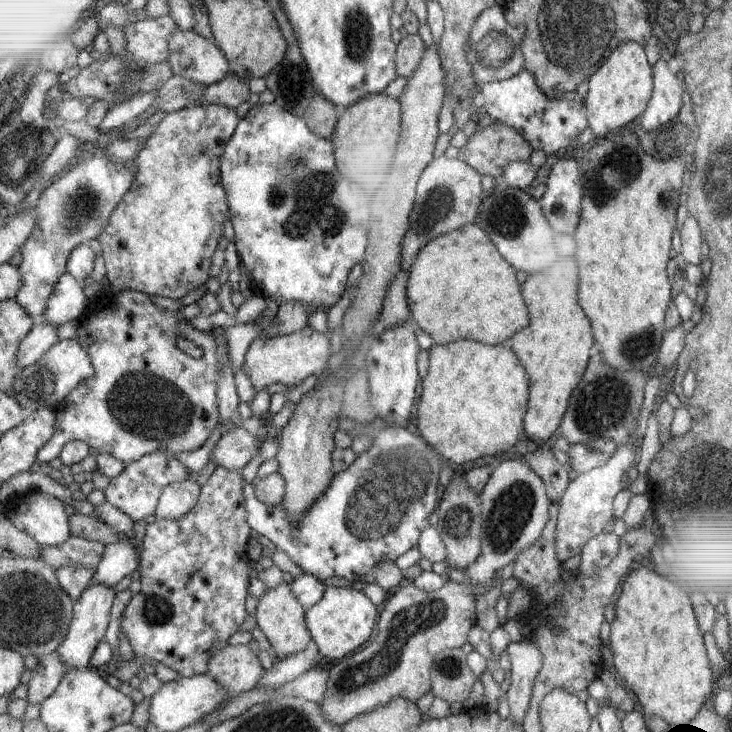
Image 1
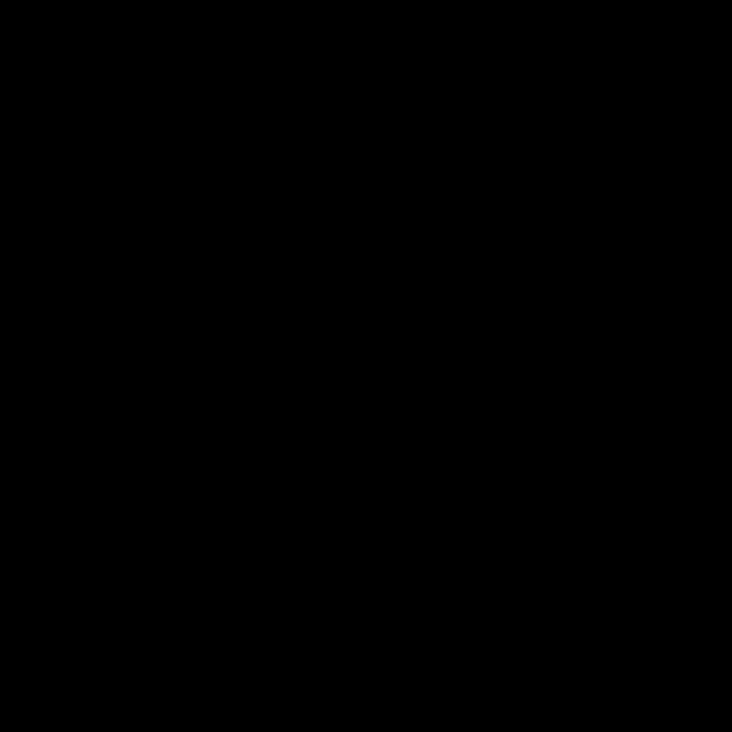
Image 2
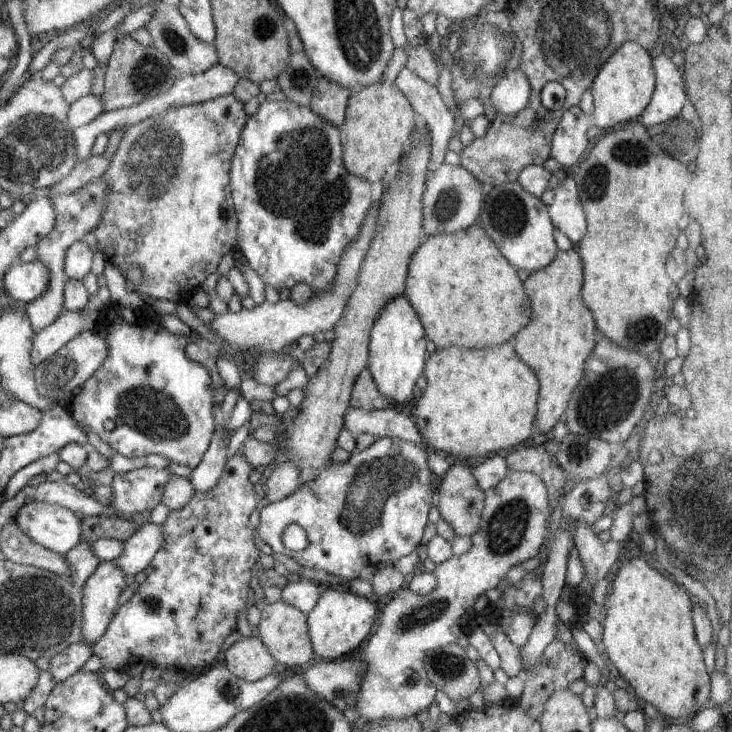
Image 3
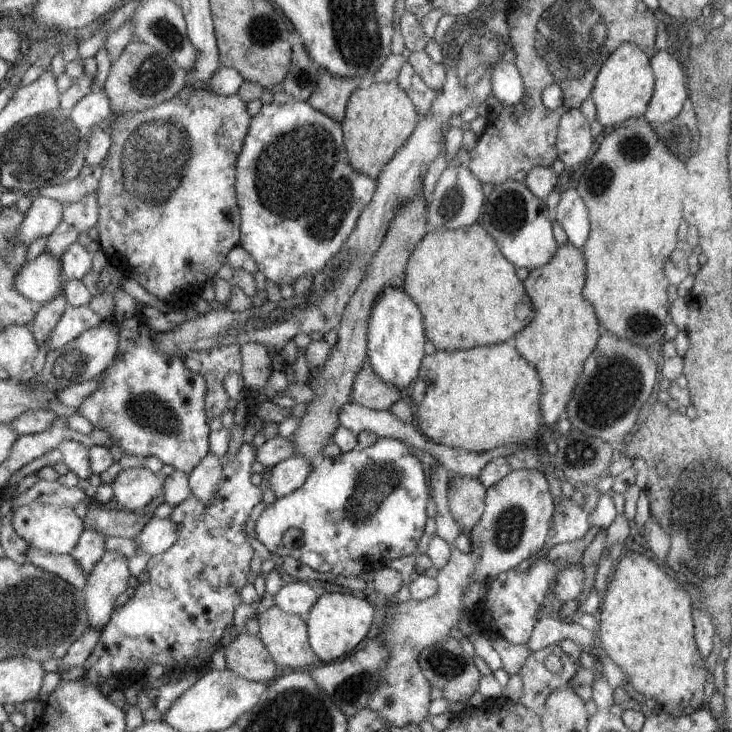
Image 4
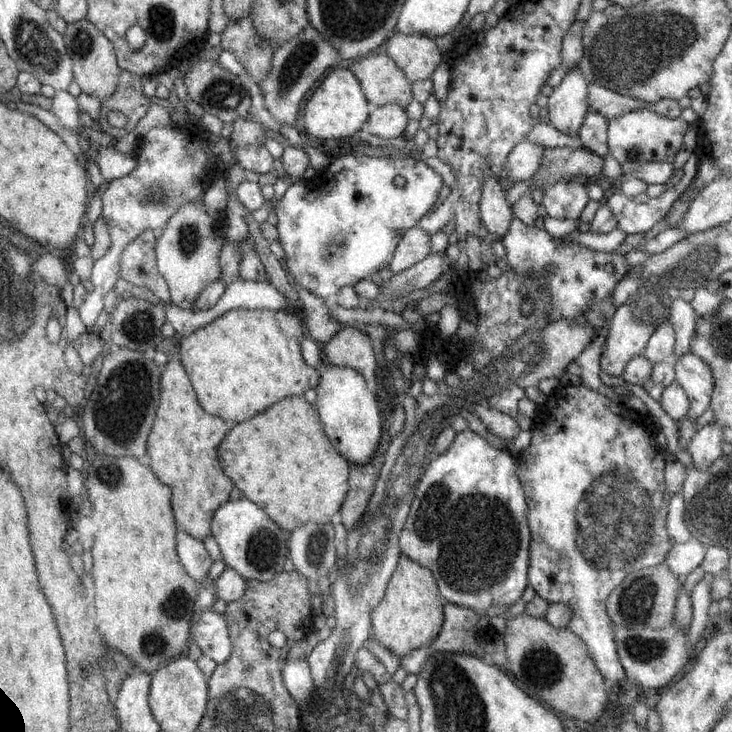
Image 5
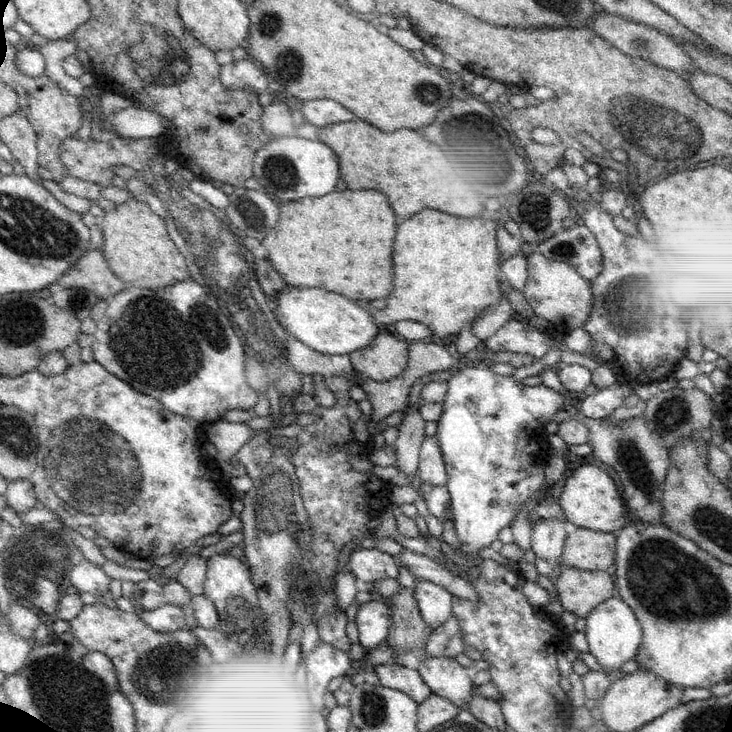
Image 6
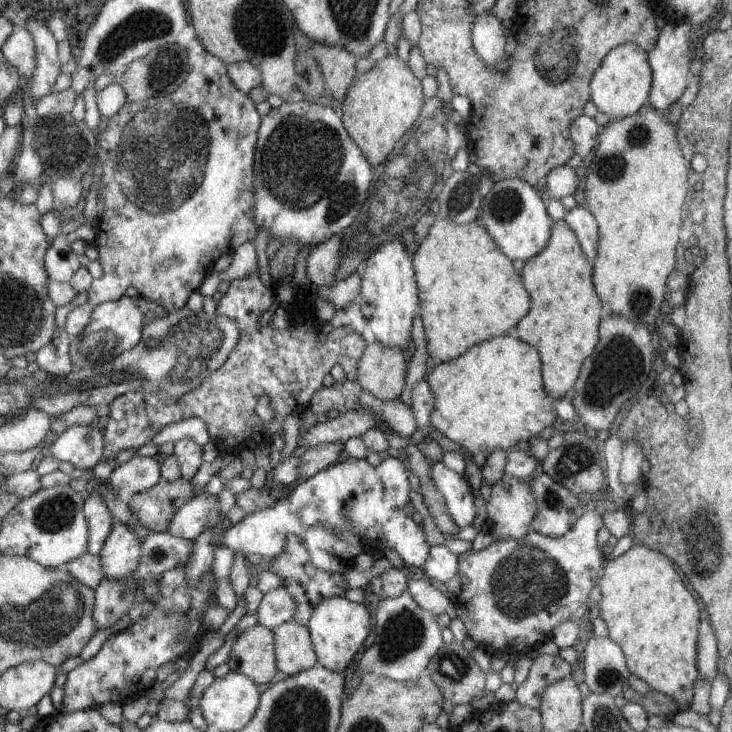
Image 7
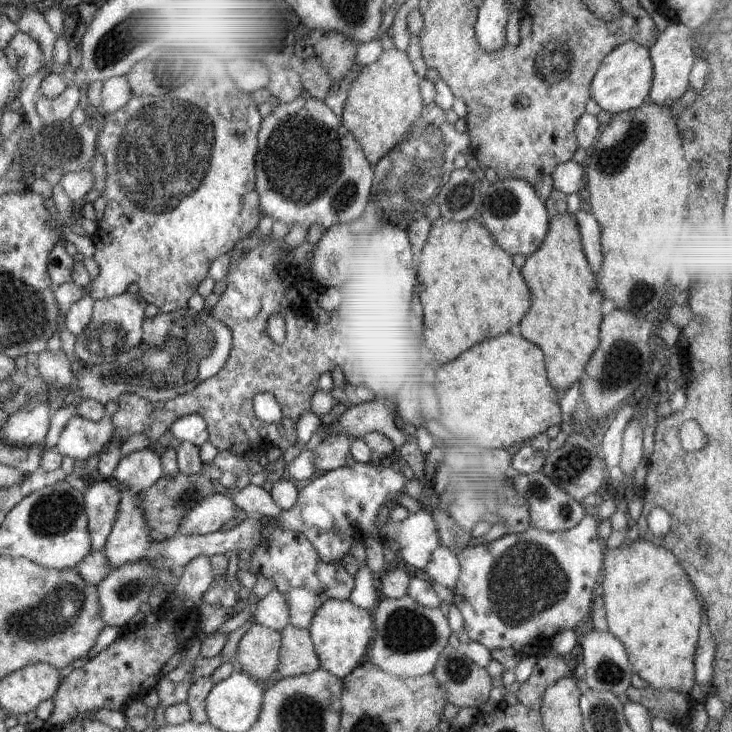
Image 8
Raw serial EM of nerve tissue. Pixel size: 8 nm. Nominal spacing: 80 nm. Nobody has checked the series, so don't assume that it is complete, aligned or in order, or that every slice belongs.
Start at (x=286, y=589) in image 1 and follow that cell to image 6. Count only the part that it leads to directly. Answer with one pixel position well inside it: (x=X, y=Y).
(x=589, y=549)

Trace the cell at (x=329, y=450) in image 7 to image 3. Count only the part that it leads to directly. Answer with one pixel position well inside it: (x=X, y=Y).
(x=284, y=479)

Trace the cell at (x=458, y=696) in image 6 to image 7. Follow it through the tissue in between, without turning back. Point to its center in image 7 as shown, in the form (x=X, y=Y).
(x=123, y=552)

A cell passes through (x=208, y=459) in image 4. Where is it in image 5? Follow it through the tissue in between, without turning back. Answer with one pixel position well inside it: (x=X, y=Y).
(x=497, y=214)

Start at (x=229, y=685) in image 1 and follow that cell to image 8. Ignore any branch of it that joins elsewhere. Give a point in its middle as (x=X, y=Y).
(x=258, y=652)

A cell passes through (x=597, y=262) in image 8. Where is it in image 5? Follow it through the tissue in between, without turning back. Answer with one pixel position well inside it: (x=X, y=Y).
(x=192, y=555)

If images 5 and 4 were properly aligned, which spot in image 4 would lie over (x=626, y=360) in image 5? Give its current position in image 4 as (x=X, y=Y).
(x=111, y=314)

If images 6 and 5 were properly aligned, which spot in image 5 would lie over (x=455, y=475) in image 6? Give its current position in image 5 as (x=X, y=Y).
(x=399, y=229)

